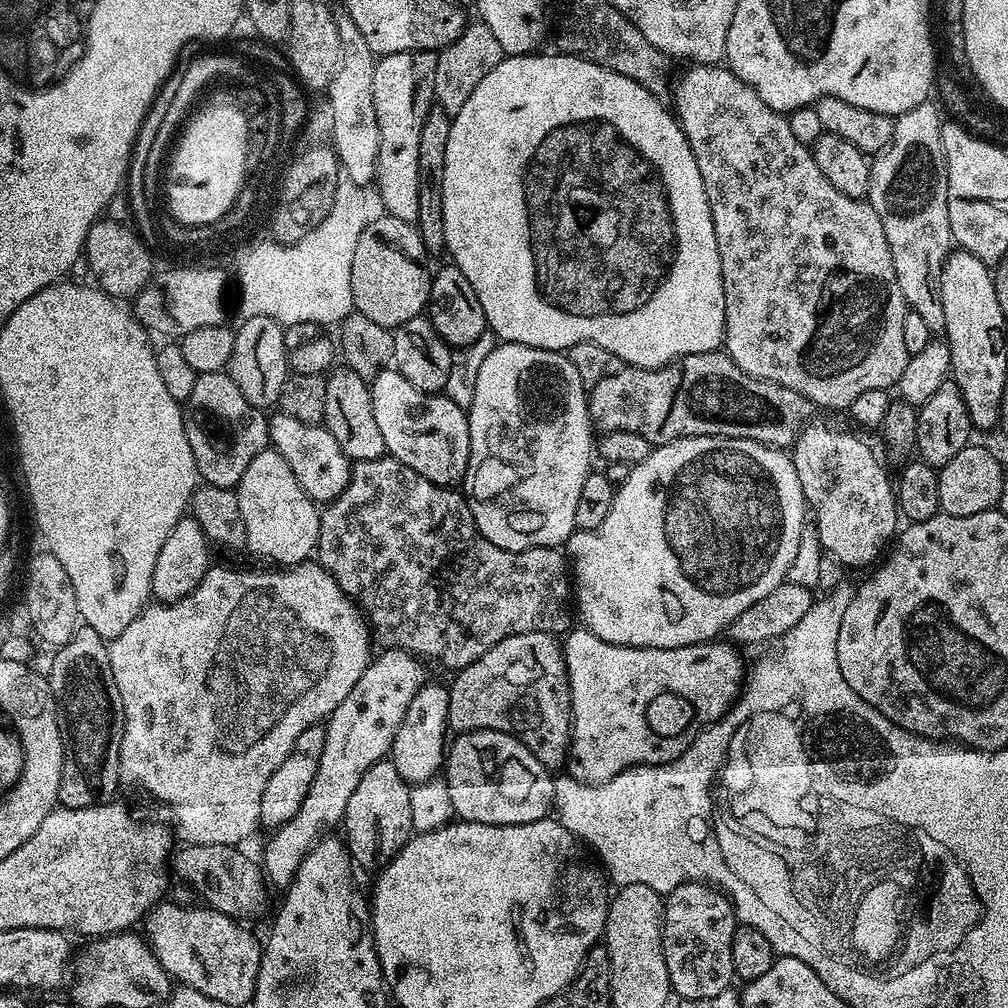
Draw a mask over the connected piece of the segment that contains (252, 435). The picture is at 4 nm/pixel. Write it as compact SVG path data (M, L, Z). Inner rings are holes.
M227 371L197 375L194 391L190 393L183 413L186 438L196 463L196 475L205 484L235 489L242 474L246 474L250 461L269 447L268 416L242 398L242 390L234 386Z

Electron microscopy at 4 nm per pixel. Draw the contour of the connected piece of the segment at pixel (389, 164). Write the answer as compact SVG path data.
M435 51L399 52L379 57L374 70L374 118L378 120L378 162L374 188L380 191L383 211L394 218L411 220L418 218L418 137L422 134L425 111L434 104L434 70L436 69Z

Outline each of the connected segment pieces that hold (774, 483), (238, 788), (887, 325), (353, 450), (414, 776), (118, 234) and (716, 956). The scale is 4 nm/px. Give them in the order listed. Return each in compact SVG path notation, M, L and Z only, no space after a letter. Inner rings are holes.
M687 436L653 447L652 453L642 462L629 467L626 482L616 488L610 514L602 518L599 526L577 530L568 539L566 556L574 577L574 604L575 607L576 604L580 607L583 627L606 643L619 644L621 648L677 648L707 644L709 640L717 639L721 634L727 633L730 622L734 622L734 618L738 618L742 610L754 606L758 598L766 598L770 590L787 581L788 571L798 552L802 528L806 523L804 512L806 516L802 482L798 482L798 470L787 451L729 436Z
M305 562L272 571L276 572L239 572L236 568L209 567L193 592L186 594L181 600L156 602L145 607L138 618L134 618L134 622L130 622L126 630L122 630L120 636L107 641L110 670L114 674L114 686L118 686L124 711L120 779L125 785L133 784L134 787L149 792L158 803L168 807L168 812L176 823L175 835L179 839L181 836L184 844L243 845L243 840L255 828L261 827L262 794L266 790L266 782L270 782L270 774L274 774L274 770L278 770L278 766L286 762L302 730L327 721L328 715L340 705L342 698L346 698L346 694L354 690L354 682L362 678L366 666L374 656L374 644L370 639L367 620L356 601L340 589L338 582L334 582L332 575L321 564ZM262 650L267 650L268 660L260 660Z
M692 64L680 77L675 77L674 87L671 89L672 100L676 103L674 107L674 115L680 121L680 128L684 131L685 138L688 139L690 150L694 154L694 162L698 162L698 174L702 174L704 185L706 186L706 194L710 202L710 214L714 218L714 238L718 238L718 254L722 258L722 290L726 298L726 310L722 317L724 323L724 344L723 351L743 372L750 374L755 380L769 380L778 386L786 386L790 390L794 390L800 396L806 397L813 406L820 404L824 408L844 408L851 409L854 398L858 398L858 394L866 394L866 390L878 390L879 388L888 390L897 384L902 378L902 370L906 370L906 362L908 361L908 351L906 350L906 342L902 339L902 318L906 311L904 295L902 294L902 286L898 286L898 274L894 274L894 262L890 254L890 246L886 242L886 230L882 230L882 218L878 218L878 214L874 210L874 206L868 203L867 199L855 200L854 198L846 198L846 194L841 194L839 190L834 190L834 186L830 186L830 182L822 175L822 170L818 170L818 162L814 162L812 157L812 149L809 145L798 142L798 138L794 138L794 134L790 130L790 122L787 115L783 112L775 112L770 106L766 106L766 102L762 102L762 98L758 98L758 94L750 86L746 86L742 82L742 78L738 78L732 72L731 68L721 66L720 64Z
M336 366L326 376L326 414L323 427L334 434L334 442L342 446L349 461L377 460L385 455L382 442L382 430L378 430L378 421L374 419L372 389L365 377L347 366Z
M432 682L424 683L418 694L414 694L414 698L408 703L406 714L402 718L402 726L398 726L398 734L392 743L390 759L398 774L402 774L402 778L408 781L409 785L420 784L435 777L439 773L436 771L439 768L441 771L445 767L446 741L450 736L449 706L448 688Z
M101 218L94 221L86 234L82 256L89 262L91 279L98 285L100 291L108 293L113 298L124 298L120 296L134 298L152 279L148 245L132 228L131 230L116 220Z
M685 882L677 886L670 893L667 893L664 902L664 957L666 958L666 970L670 974L670 982L672 983L673 993L684 1000L712 1000L715 996L720 996L727 990L731 984L734 984L736 971L734 970L734 962L730 958L730 942L734 938L734 930L738 927L736 919L735 907L727 895L723 896L716 888L707 888L704 882Z

